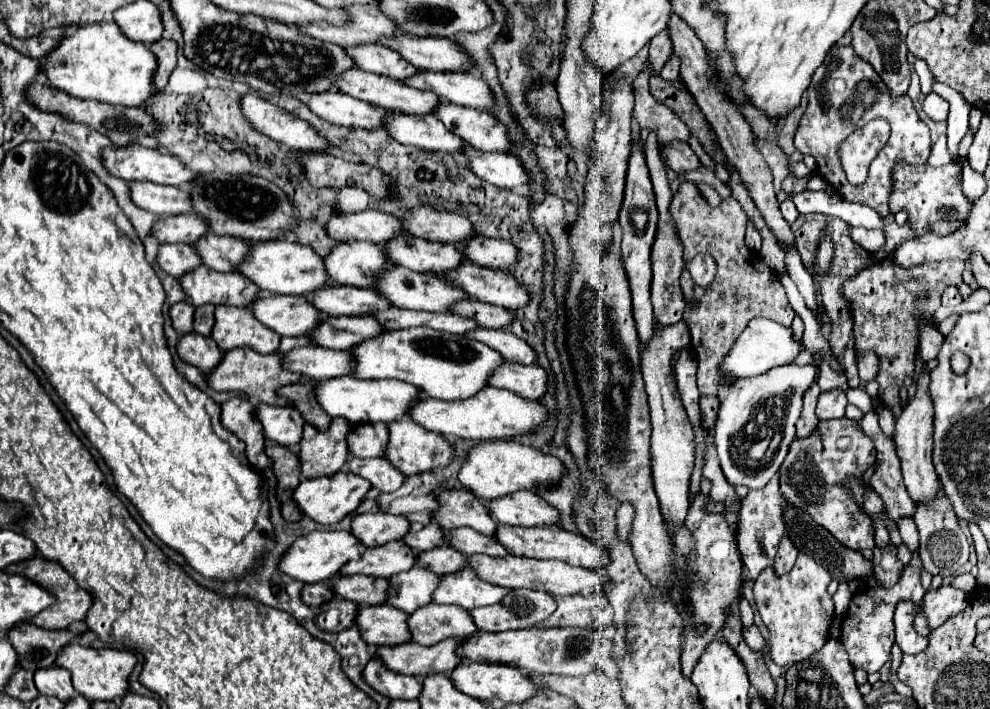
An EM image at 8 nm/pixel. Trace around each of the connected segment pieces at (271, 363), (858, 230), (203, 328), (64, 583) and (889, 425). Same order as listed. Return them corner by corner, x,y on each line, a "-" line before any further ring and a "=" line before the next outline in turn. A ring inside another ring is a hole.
239,347
239,349
231,349
225,353
221,365
217,365
217,369
213,369
211,373
207,373
209,385
215,391
243,391
247,393
251,399
257,397
261,403
267,405
291,405
291,401
287,401
285,397
277,395
277,389
285,385
285,379
301,379
301,373
291,373
283,367
281,363
281,353
269,353
269,355
261,355
249,347
=
855,227
849,229
851,237
855,243
859,243
863,249
867,251
879,251
885,247
885,235
879,229
863,229
863,227
=
213,305
197,307
195,309
195,323
193,323
195,333
209,337
213,331
213,325
215,325
215,307
=
35,555
23,563
15,563
13,567
9,567
7,571
13,571
13,573
21,573
25,577
29,577
31,581
37,581
37,585
41,585
43,589
49,589
49,593
53,593
57,597
57,605
53,605
53,609
45,609
45,613
39,613
37,617
33,617
33,625
39,625
39,623
47,623
45,629
67,629
69,625
81,621
87,611
91,609
93,605
93,597
89,591
81,589
77,585
77,581
57,563
57,561
49,561
41,555
-
49,623
63,623
63,625
49,625
=
881,405
879,411
877,411
877,415
879,415
881,431
883,431
889,439
893,439
893,431
895,431
895,419
893,419
893,413
889,413
889,409
885,409
885,407

